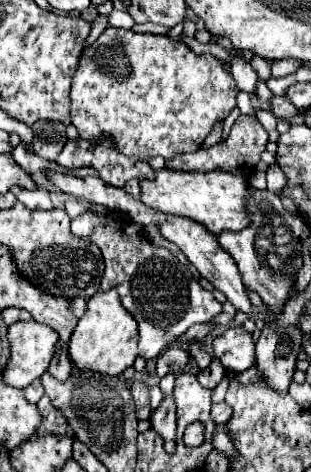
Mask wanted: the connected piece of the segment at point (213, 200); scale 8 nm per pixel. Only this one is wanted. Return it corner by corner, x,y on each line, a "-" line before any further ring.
159,169
155,179
143,179
141,185
141,201
149,207
155,207
163,213
173,213
181,217
189,217
193,221
203,223
211,233
219,235
221,231
241,231
249,225
249,217
245,215
245,199
249,199
249,183
241,175
229,175
225,171
173,171

